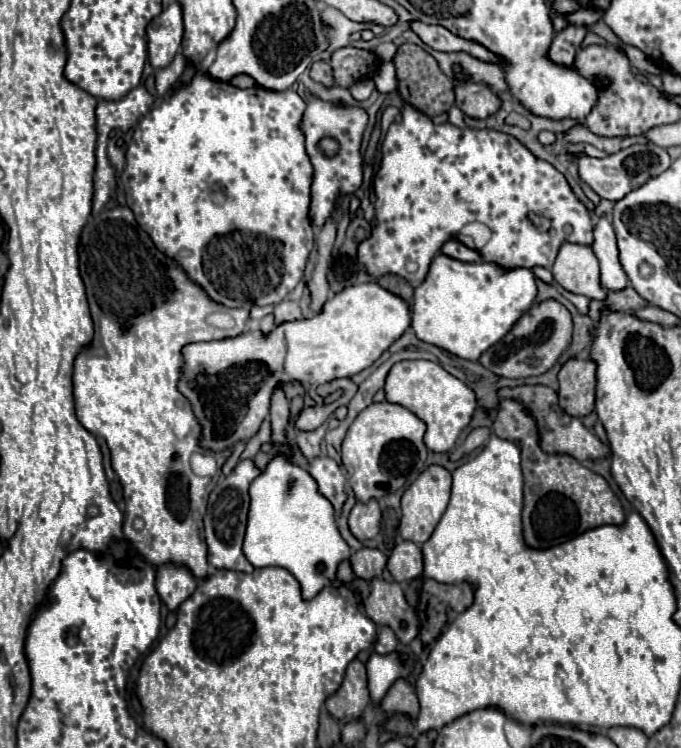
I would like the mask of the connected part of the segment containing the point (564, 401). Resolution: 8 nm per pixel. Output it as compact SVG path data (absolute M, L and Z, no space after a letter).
M567 360L559 372L559 406L571 416L587 416L595 408L595 362Z

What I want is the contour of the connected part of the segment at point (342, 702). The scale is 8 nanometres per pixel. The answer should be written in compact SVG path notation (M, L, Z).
M355 658L345 670L341 688L325 700L325 706L331 716L335 716L341 722L347 722L359 718L367 704L369 704L369 690L367 690L365 664Z

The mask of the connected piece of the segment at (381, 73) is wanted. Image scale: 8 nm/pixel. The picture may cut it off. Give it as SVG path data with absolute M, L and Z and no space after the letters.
M393 62L381 64L373 76L376 89L382 94L389 94L397 90L396 69Z

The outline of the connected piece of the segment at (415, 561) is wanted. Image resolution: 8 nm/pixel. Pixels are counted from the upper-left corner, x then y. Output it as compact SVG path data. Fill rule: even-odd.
M409 540L397 544L387 560L387 570L393 574L397 582L419 578L423 572L423 556L419 546Z

